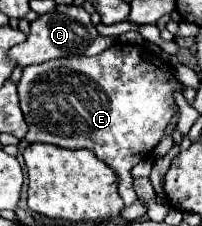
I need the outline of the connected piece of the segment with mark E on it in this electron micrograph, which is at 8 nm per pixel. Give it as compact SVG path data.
M115 43L95 57L81 55L27 67L17 83L21 111L29 125L25 141L93 151L115 171L119 195L125 205L131 205L137 199L131 169L149 157L171 119L179 115L175 91L183 93L183 89L169 63L127 43Z

